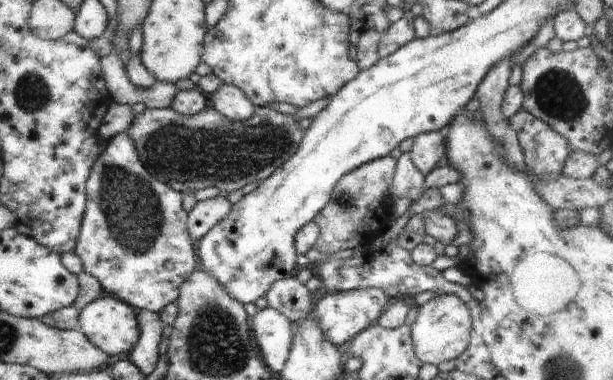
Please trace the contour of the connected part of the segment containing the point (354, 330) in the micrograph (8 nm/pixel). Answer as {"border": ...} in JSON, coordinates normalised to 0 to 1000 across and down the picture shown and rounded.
{"border":[[[595,758],[595,763],[573,763],[573,768],[532,768],[522,774],[511,805],[511,837],[517,842],[530,889],[551,918],[561,911],[581,879],[595,868],[604,853],[617,850],[623,821],[636,797],[635,779],[618,758]]]}

